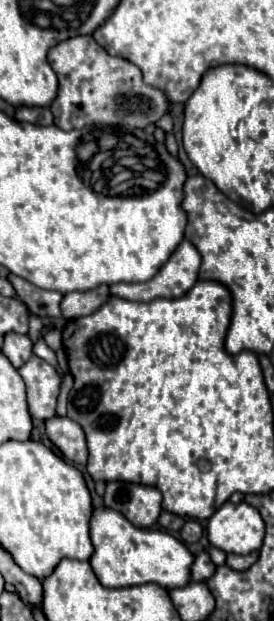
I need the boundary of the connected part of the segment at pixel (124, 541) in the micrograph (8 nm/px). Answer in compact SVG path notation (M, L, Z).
M96 508L90 518L90 538L94 544L90 566L102 586L124 588L154 582L172 590L190 582L190 564L194 556L180 540L164 530L142 530L124 520L124 516L112 508Z

